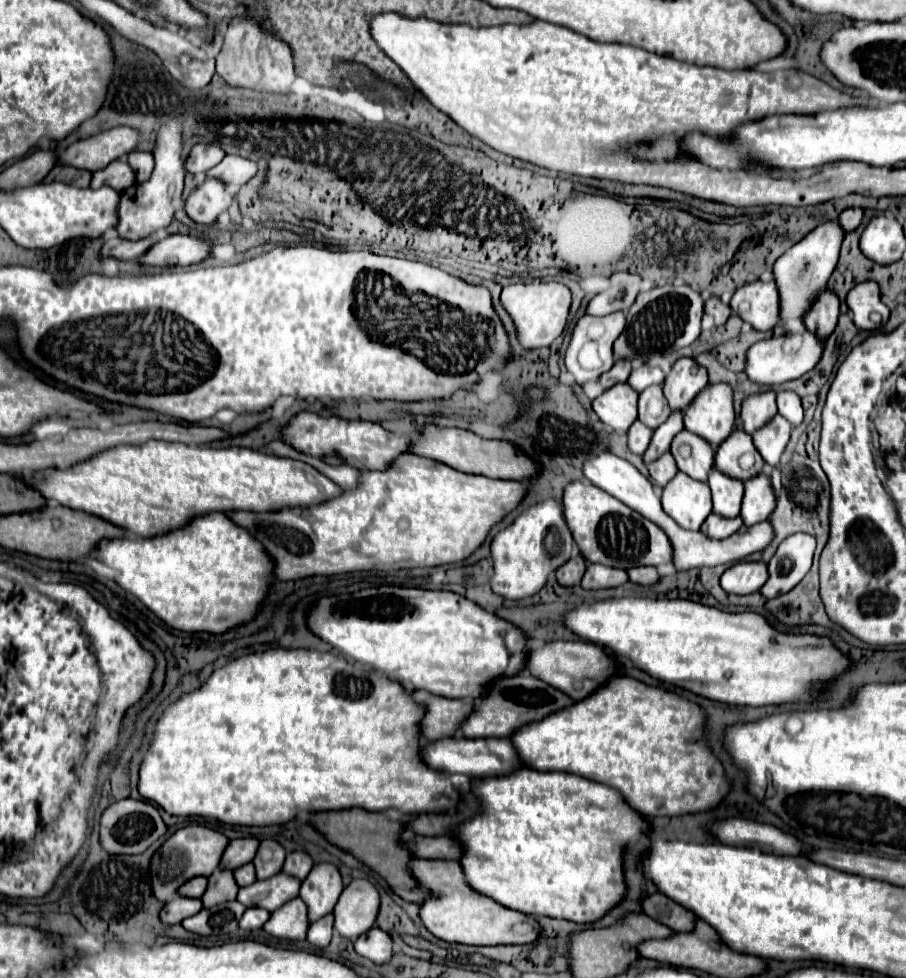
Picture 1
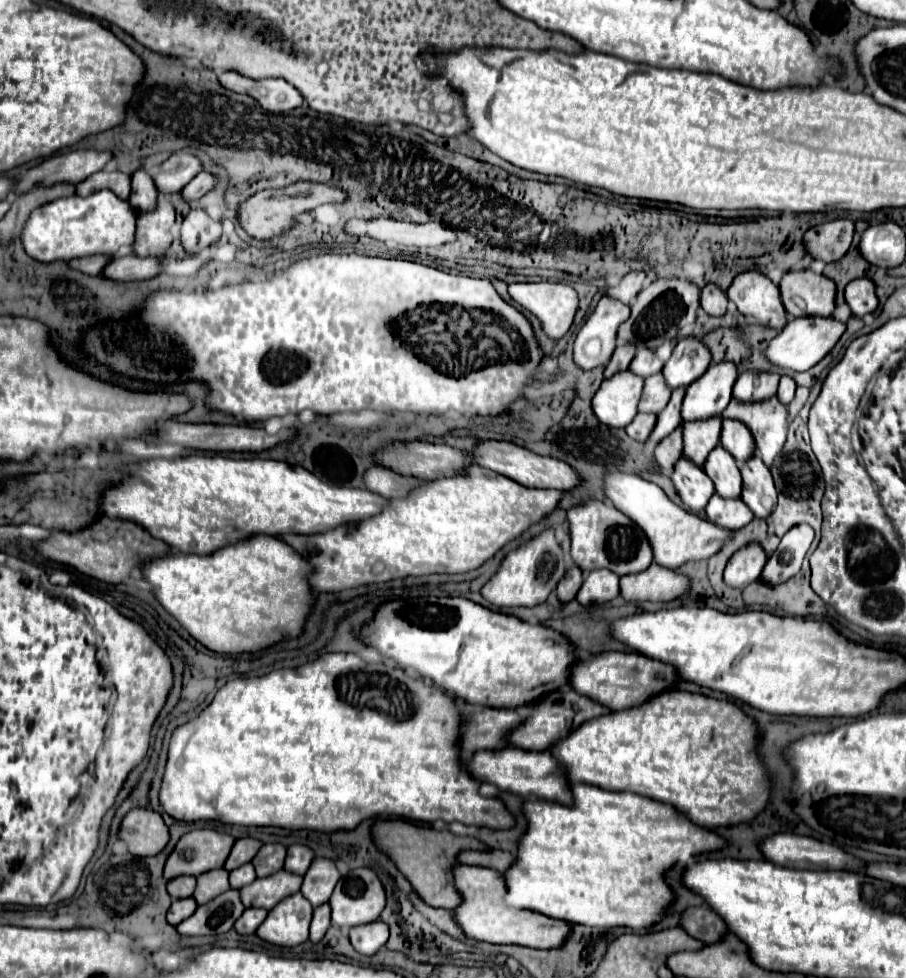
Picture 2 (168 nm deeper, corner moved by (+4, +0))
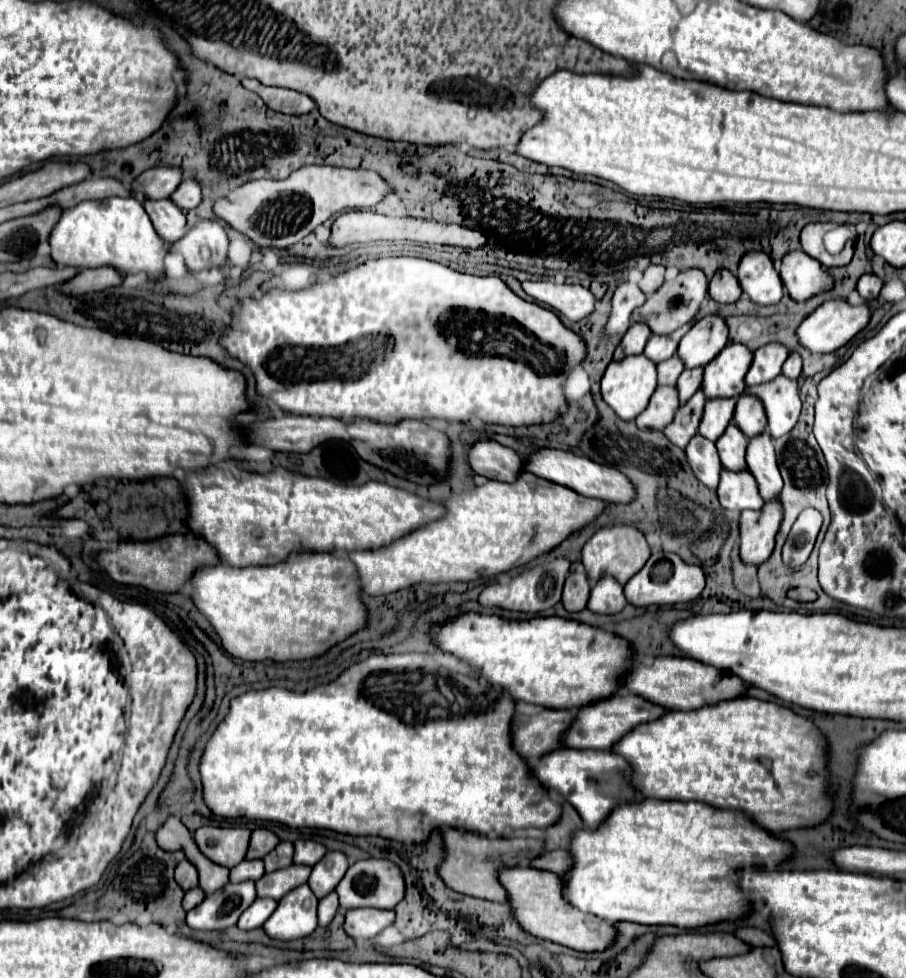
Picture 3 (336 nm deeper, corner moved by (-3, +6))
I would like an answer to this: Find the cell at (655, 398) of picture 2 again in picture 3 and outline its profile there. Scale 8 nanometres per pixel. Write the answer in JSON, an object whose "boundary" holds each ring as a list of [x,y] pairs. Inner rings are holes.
{"boundary":[[[673,354],[673,358],[659,362],[657,364],[657,372],[659,372],[659,384],[671,384],[675,386],[679,374],[685,370],[683,366],[685,362],[681,362],[681,358],[677,358],[677,354]]]}

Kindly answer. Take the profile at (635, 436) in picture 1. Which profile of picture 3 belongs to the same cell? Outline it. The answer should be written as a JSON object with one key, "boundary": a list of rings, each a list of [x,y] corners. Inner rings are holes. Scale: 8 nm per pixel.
{"boundary":[[[657,386],[651,396],[649,406],[635,418],[637,426],[643,430],[663,430],[675,416],[679,408],[677,388],[675,386]]]}

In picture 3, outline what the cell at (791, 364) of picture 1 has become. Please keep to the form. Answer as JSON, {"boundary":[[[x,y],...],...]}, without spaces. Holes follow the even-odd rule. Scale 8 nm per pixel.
{"boundary":[[[829,300],[829,302],[823,302],[813,314],[809,314],[801,322],[797,336],[799,336],[799,342],[811,352],[823,352],[823,354],[835,352],[837,348],[845,346],[855,334],[859,334],[869,324],[869,318],[871,318],[871,310],[867,304],[853,306],[845,300]]]}

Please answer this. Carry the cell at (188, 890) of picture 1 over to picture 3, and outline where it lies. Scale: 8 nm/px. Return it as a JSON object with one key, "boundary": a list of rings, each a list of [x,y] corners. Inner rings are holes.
{"boundary":[[[181,860],[175,868],[175,882],[183,890],[191,890],[197,886],[197,868],[189,860]]]}

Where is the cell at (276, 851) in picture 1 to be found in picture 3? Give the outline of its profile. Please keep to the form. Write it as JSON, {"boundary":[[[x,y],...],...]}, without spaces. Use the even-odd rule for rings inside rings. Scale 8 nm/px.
{"boundary":[[[281,842],[271,854],[267,854],[263,858],[265,862],[265,872],[273,872],[273,870],[281,870],[285,866],[291,866],[293,858],[293,844],[291,842]]]}

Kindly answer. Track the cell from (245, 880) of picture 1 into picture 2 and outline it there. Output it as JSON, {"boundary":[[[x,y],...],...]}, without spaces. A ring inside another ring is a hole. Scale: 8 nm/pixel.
{"boundary":[[[244,864],[244,866],[240,866],[240,868],[236,868],[236,870],[230,872],[230,886],[238,890],[238,888],[250,884],[254,878],[256,878],[254,866],[252,864]]]}

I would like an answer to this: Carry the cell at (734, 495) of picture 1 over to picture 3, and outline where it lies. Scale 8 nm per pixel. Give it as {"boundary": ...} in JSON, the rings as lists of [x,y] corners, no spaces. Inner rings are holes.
{"boundary":[[[731,420],[723,436],[715,442],[719,450],[719,458],[727,470],[745,470],[745,448],[747,448],[747,438],[737,430],[737,424]]]}

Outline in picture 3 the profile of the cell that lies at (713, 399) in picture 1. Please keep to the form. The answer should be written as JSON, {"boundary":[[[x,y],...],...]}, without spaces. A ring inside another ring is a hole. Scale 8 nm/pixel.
{"boundary":[[[727,344],[713,362],[705,366],[703,392],[707,398],[731,398],[745,390],[745,374],[751,366],[753,354],[747,346]]]}

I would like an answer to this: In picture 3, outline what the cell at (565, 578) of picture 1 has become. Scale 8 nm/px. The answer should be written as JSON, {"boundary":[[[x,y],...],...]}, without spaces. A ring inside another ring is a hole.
{"boundary":[[[571,572],[563,588],[563,606],[567,612],[581,612],[589,600],[589,580],[585,572]]]}

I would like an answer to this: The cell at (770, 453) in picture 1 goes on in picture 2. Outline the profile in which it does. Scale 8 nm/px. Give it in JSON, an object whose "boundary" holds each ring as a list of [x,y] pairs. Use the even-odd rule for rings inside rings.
{"boundary":[[[776,396],[758,404],[742,404],[732,398],[722,418],[738,420],[748,426],[756,442],[756,454],[770,468],[786,442],[788,408],[782,406]]]}

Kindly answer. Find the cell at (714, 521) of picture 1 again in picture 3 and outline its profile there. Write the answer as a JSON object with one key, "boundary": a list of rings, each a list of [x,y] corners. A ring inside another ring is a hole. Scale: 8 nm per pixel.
{"boundary":[[[723,468],[717,494],[721,506],[733,514],[739,514],[741,510],[761,510],[761,506],[765,504],[749,470],[731,472]]]}

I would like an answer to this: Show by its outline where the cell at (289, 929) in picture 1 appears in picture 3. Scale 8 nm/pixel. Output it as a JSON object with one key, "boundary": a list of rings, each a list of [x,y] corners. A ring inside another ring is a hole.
{"boundary":[[[309,884],[285,894],[263,928],[271,938],[277,940],[309,936],[317,928],[317,898]]]}

